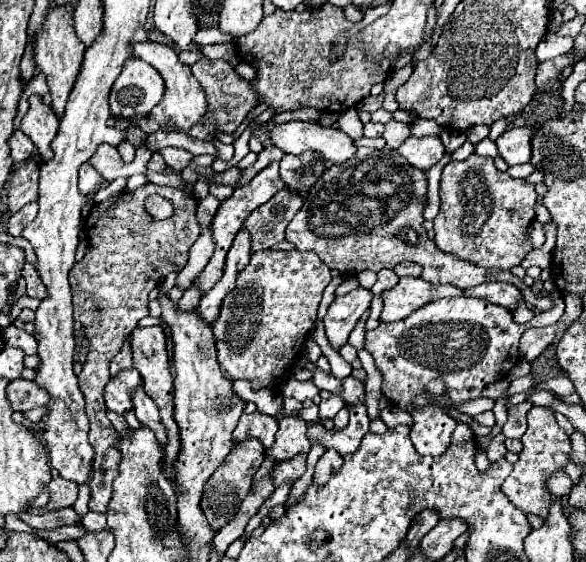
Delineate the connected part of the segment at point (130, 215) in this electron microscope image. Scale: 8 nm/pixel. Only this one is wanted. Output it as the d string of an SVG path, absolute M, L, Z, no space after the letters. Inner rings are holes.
M144 185L134 193L122 191L118 197L110 197L102 203L96 203L86 217L84 231L90 243L84 259L72 267L70 287L72 287L72 305L74 319L84 325L86 337L90 341L88 359L82 373L78 375L80 391L86 397L86 415L90 419L90 445L94 447L94 479L92 479L92 497L88 507L98 513L106 513L108 501L112 499L112 481L120 471L120 449L116 449L118 431L112 427L106 417L104 403L104 385L110 381L108 363L120 351L120 345L128 339L138 321L148 315L148 293L156 287L160 277L164 279L172 271L182 271L188 261L188 251L200 235L196 223L196 205L192 193L184 193L174 187ZM160 193L162 197L174 203L174 215L156 221L144 209L148 195Z

